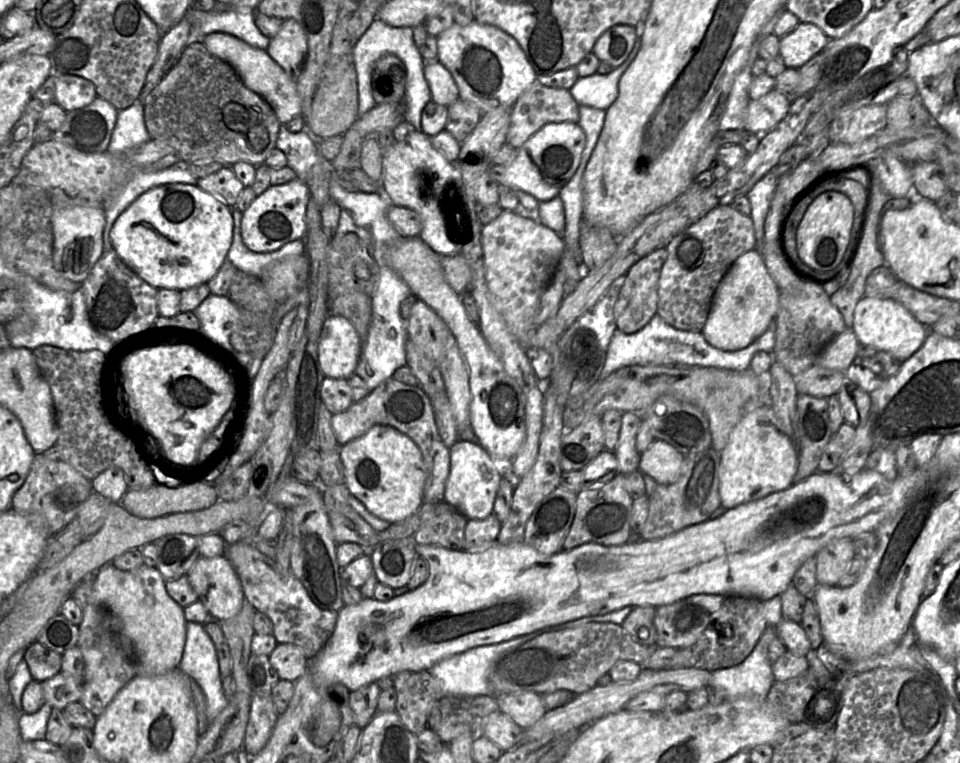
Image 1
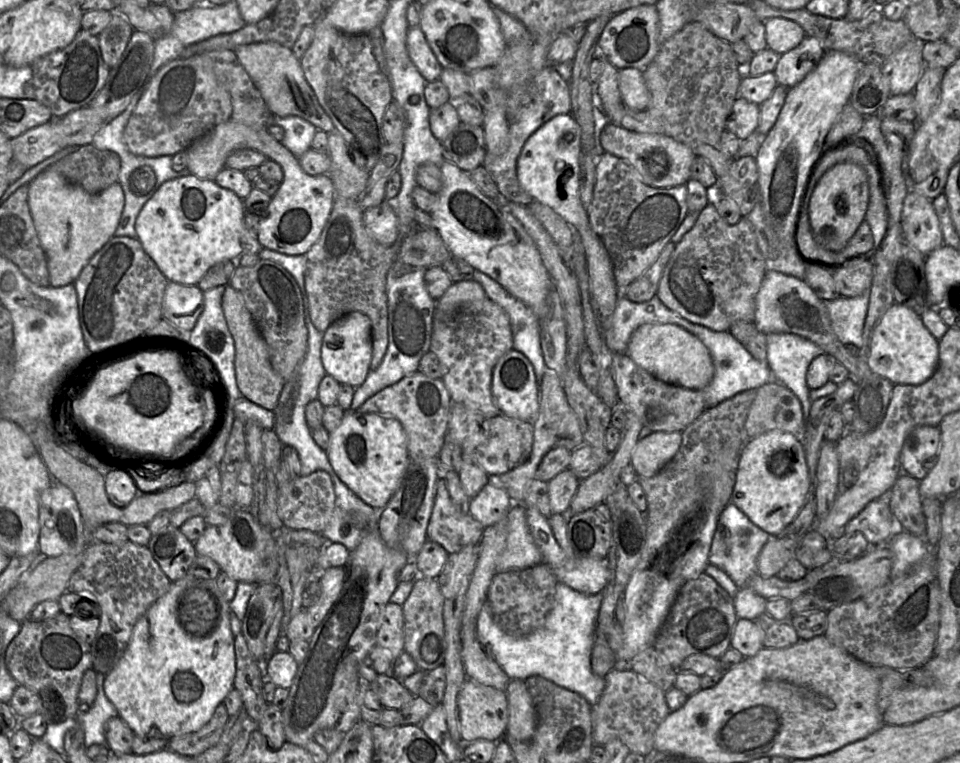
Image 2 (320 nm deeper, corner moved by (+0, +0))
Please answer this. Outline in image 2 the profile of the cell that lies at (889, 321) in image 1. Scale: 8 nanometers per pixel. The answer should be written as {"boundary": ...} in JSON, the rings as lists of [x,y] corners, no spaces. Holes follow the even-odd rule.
{"boundary":[[[894,303],[877,323],[869,344],[871,371],[893,384],[920,385],[932,377],[939,362],[939,341],[913,310]]]}

